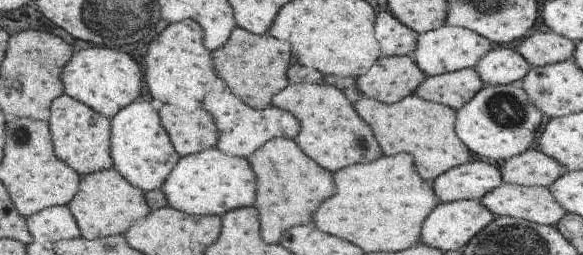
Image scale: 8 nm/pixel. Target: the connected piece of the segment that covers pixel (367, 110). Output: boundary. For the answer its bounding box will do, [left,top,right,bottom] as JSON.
[353,95,471,181]

